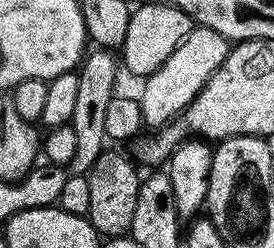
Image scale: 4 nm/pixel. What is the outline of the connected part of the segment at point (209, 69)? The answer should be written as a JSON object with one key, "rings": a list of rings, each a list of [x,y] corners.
{"rings":[[[195,26],[164,64],[144,79],[143,90],[138,97],[144,125],[158,130],[183,114],[194,96],[202,90],[211,75],[221,67],[230,49],[230,41],[222,34],[206,26]]]}

